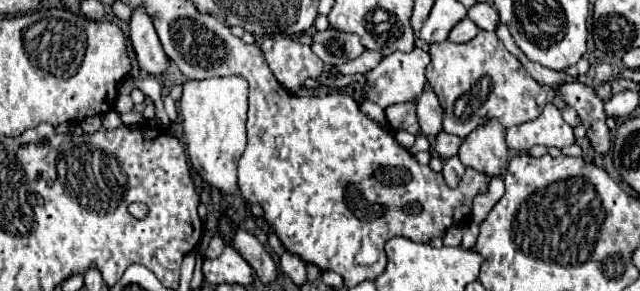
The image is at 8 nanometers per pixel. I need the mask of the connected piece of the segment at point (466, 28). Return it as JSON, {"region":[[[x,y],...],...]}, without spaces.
{"region":[[[465,17],[463,21],[459,21],[459,23],[451,29],[449,41],[453,41],[453,43],[467,43],[467,41],[471,41],[479,31],[481,31],[481,29],[479,29],[471,19]]]}

